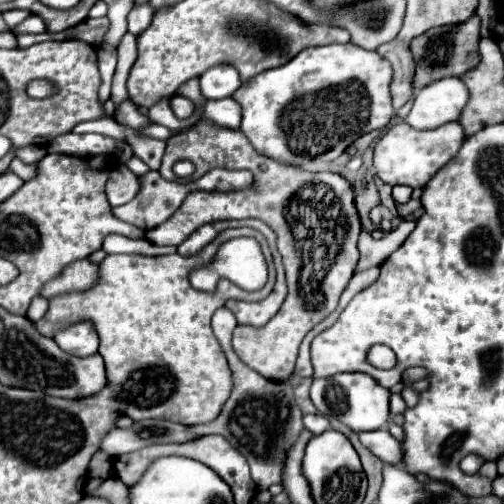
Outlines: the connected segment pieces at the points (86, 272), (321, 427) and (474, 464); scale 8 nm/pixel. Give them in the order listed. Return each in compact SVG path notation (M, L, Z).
M88 259L72 261L62 269L62 273L44 283L42 295L48 299L66 291L86 291L94 285L94 281L98 281L98 265L90 263Z
M304 415L304 427L314 433L314 435L320 435L324 433L328 427L330 427L330 421L322 415Z
M472 453L472 455L468 455L468 457L464 457L464 459L460 461L460 469L462 469L464 473L468 473L468 475L474 475L474 473L482 467L482 463L484 463L484 459L482 459L480 455Z

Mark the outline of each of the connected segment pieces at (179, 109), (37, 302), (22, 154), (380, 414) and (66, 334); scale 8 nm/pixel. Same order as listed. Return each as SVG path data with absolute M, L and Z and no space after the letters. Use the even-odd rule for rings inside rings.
M174 95L170 99L170 109L180 117L180 119L186 119L194 113L194 103L188 101L186 97L180 97L180 95Z
M36 297L36 299L32 301L32 305L30 305L30 309L28 309L26 315L28 315L32 321L38 321L38 319L44 317L46 309L48 309L48 301L46 301L44 297Z
M28 145L28 147L22 147L16 151L16 157L22 159L24 163L38 163L44 155L46 155L46 151L40 147L34 147L34 145Z
M338 373L334 377L324 377L324 379L314 377L312 387L310 387L310 399L322 415L342 421L356 433L382 429L382 427L386 427L386 421L390 417L390 413L388 413L390 391L384 389L382 385L378 385L366 373Z
M86 321L70 325L56 335L56 343L64 353L74 357L88 357L98 351L98 335Z

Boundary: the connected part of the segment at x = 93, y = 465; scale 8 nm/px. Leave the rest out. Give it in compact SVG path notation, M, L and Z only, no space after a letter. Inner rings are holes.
M96 451L92 461L90 461L90 471L88 475L92 477L98 477L98 479L106 479L106 477L112 477L114 475L114 461L110 455L102 453L102 451Z

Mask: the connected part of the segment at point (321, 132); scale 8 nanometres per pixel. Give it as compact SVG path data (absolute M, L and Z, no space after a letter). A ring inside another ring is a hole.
M354 43L308 47L282 67L268 69L244 83L232 97L242 105L240 129L254 149L280 163L302 165L306 161L334 161L346 147L368 131L384 129L394 117L390 103L392 67L376 51L366 51Z

